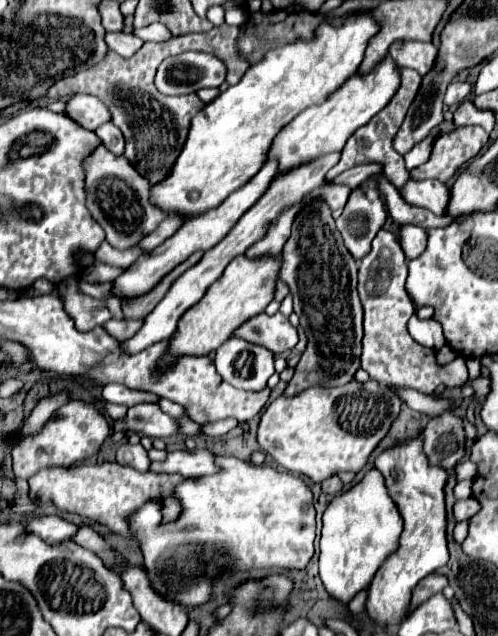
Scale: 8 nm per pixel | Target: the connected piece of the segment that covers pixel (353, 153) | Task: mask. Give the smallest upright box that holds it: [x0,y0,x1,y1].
[327,67,421,191]

